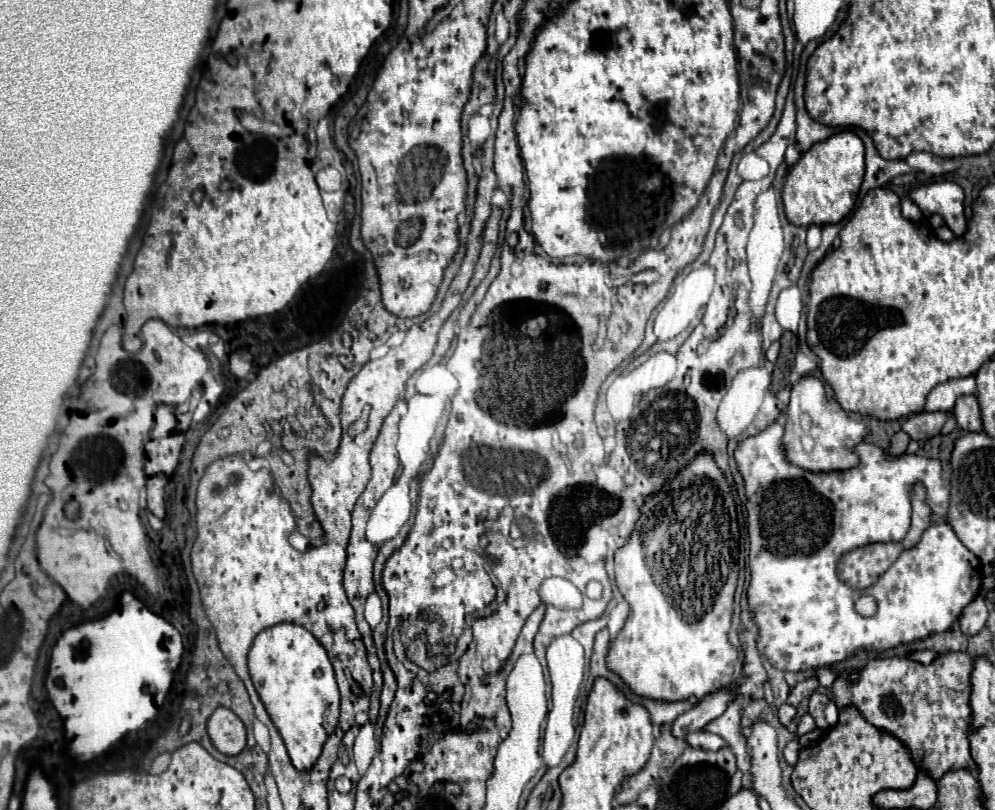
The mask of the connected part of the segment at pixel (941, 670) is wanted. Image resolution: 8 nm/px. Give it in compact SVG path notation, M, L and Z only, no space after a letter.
M940 653L930 665L922 665L906 657L870 659L864 667L854 671L858 671L856 681L850 681L852 669L846 669L832 683L830 691L840 709L846 705L854 705L872 725L898 737L910 749L916 767L926 771L934 781L938 781L944 773L962 767L976 773L976 763L970 755L970 745L968 745L968 729L970 729L968 697L970 697L970 673L972 673L972 657L968 653Z

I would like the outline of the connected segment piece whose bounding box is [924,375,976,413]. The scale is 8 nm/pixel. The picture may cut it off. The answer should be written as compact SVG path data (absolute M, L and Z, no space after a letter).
M960 377L960 379L950 379L946 383L936 385L924 405L924 411L950 411L954 407L954 401L958 395L970 395L976 391L974 377Z

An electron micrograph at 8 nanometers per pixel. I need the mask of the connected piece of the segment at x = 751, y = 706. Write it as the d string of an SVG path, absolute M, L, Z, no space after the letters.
M752 699L748 705L744 705L744 709L740 711L742 727L752 727L760 719L760 713L766 709L766 705L768 703L764 699Z

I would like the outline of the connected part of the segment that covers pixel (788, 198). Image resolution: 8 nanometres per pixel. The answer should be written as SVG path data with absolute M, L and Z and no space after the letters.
M854 131L834 133L826 141L812 145L812 149L804 151L798 163L790 167L782 187L782 201L788 221L804 227L842 221L856 203L864 169L864 143Z

